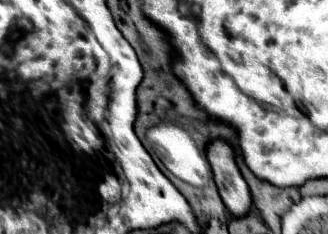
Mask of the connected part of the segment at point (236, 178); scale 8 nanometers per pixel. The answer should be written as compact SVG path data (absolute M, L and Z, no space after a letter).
M222 137L210 141L206 145L206 159L212 167L218 193L230 215L240 217L248 213L248 209L252 207L252 195L236 165L232 145Z

